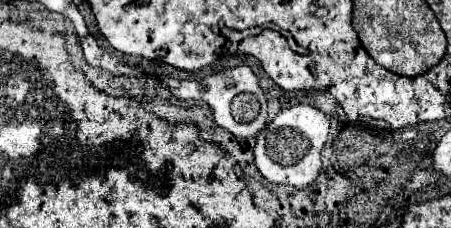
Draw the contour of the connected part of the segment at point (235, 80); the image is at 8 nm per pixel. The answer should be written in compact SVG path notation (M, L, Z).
M239 65L221 73L213 73L203 81L184 79L180 81L179 88L170 90L181 100L205 101L213 109L215 123L237 137L255 137L267 125L267 97L249 65Z

